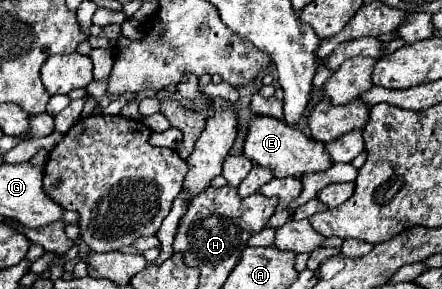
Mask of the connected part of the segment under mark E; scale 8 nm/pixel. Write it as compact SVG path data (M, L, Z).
M254 116L250 120L242 154L250 158L252 162L272 170L274 178L288 178L288 176L300 178L302 174L308 174L308 172L322 172L332 164L322 142L312 140L304 136L298 128L288 126L286 122L268 118L268 116Z

